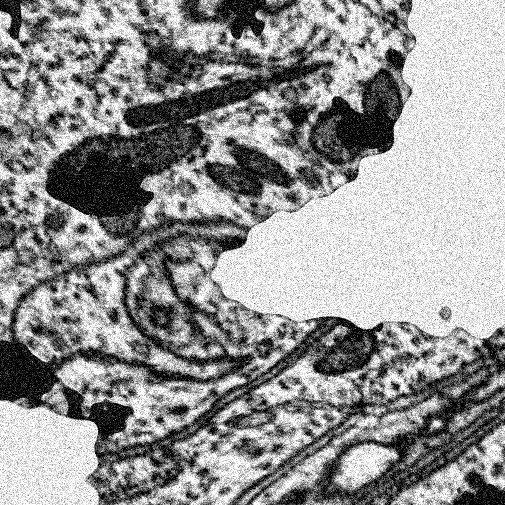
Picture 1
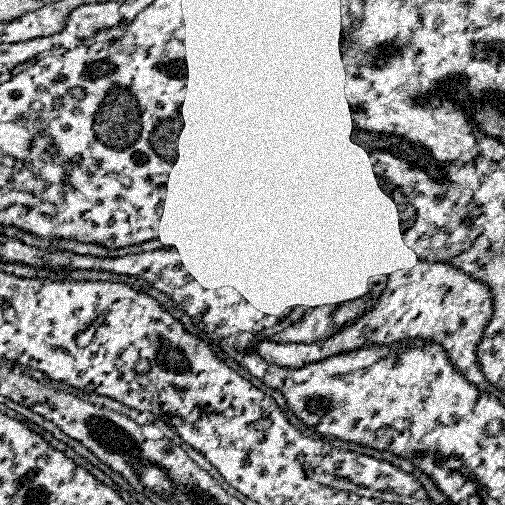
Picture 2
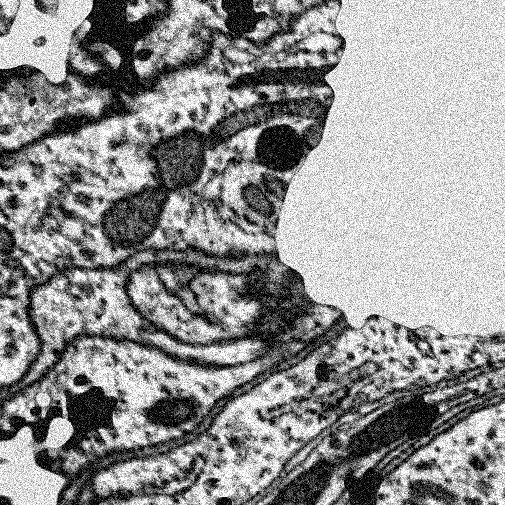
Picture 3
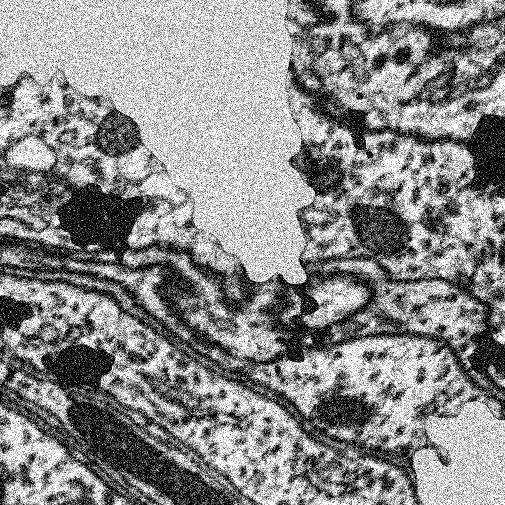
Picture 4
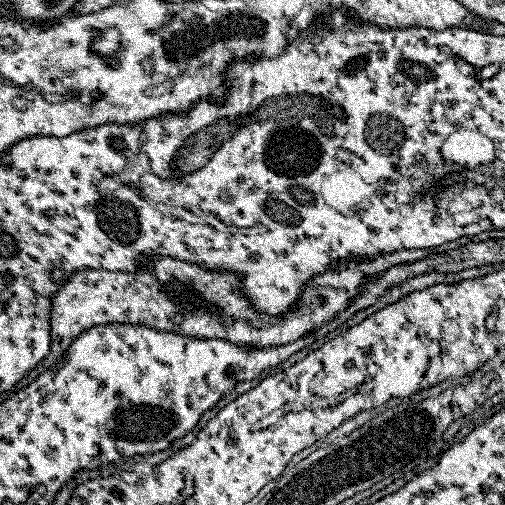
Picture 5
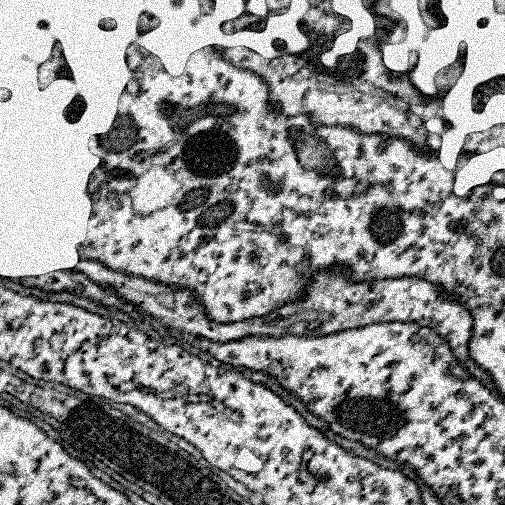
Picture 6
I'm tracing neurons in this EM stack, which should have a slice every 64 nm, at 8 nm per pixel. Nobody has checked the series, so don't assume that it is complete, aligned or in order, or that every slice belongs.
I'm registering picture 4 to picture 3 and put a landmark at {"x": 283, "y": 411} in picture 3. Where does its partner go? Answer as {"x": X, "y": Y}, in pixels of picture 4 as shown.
{"x": 228, "y": 422}

